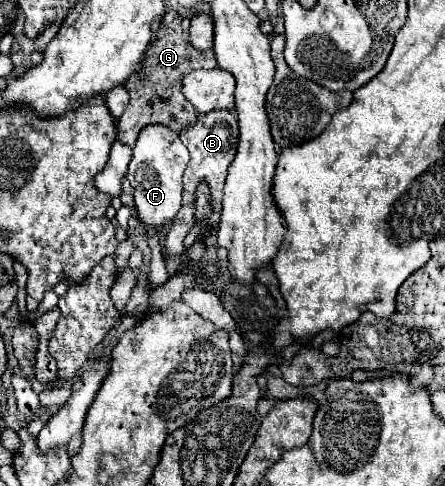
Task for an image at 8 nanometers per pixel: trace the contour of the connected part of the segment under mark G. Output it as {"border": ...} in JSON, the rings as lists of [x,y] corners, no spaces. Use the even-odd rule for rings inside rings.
{"border":[[[174,32],[174,34],[160,34],[146,50],[146,58],[144,64],[140,66],[140,70],[136,70],[136,74],[132,74],[126,82],[126,90],[130,94],[130,102],[124,110],[124,114],[118,120],[118,138],[122,144],[126,146],[134,146],[138,132],[148,126],[148,124],[166,124],[170,126],[174,132],[182,132],[186,126],[190,126],[192,122],[196,122],[198,112],[194,110],[194,106],[182,96],[182,78],[184,74],[198,70],[198,68],[216,68],[216,58],[212,50],[206,52],[198,52],[196,48],[192,48],[192,44],[188,42],[186,34]]]}

